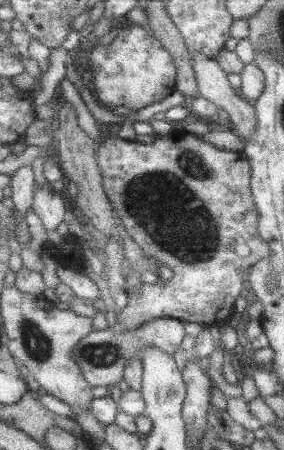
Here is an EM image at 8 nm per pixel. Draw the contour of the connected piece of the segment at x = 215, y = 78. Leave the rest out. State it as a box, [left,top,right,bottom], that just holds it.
[190,53,256,140]

